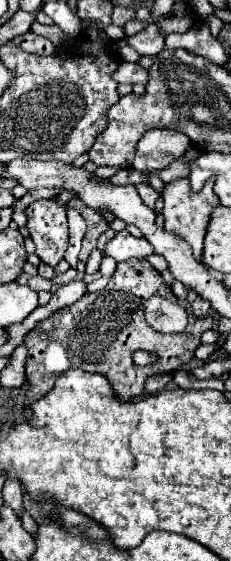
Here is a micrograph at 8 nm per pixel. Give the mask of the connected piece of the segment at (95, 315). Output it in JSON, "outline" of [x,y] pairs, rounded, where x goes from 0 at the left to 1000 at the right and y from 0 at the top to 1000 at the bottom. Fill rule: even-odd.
{"outline":[[[567,462],[506,472],[489,501],[420,522],[385,522],[307,547],[273,547],[264,554],[229,558],[212,569],[160,576],[160,583],[108,597],[108,619],[126,622],[117,633],[117,725],[108,740],[126,740],[126,722],[212,701],[255,672],[255,665],[290,658],[359,658],[385,665],[455,668],[515,711],[558,715],[610,704],[628,676],[671,665],[749,665],[775,651],[818,647],[844,636],[844,622],[870,615],[879,590],[931,583],[931,565],[818,565],[818,579],[801,590],[766,597],[714,597],[654,586],[628,572],[628,547],[619,533],[697,526],[749,533],[740,515],[714,508],[688,483],[671,483],[628,462]],[[584,626],[645,626],[688,636],[680,647],[602,654],[576,647]]]}

